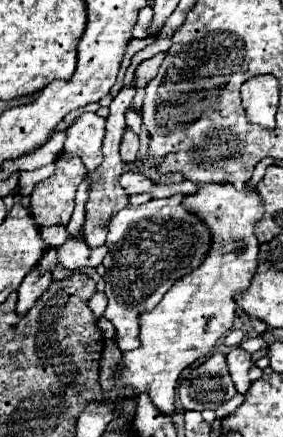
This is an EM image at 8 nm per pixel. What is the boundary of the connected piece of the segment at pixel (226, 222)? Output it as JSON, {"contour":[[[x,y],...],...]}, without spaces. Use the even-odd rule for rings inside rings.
{"contour":[[[209,183],[199,185],[195,195],[187,195],[183,205],[197,213],[211,229],[213,247],[197,271],[177,281],[177,285],[165,293],[153,311],[141,315],[141,347],[123,353],[123,361],[115,377],[115,387],[107,393],[117,407],[121,405],[119,397],[123,395],[119,387],[133,385],[137,395],[147,391],[153,405],[161,413],[171,415],[175,385],[181,371],[199,357],[209,355],[215,343],[233,327],[237,309],[233,295],[249,287],[257,269],[259,241],[255,235],[255,223],[263,217],[263,207],[255,191],[237,191],[233,185]]]}

